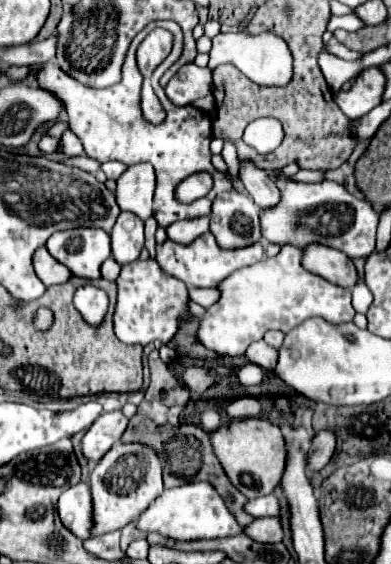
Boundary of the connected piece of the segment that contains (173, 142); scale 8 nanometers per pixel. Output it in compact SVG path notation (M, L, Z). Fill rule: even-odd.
M153 21L153 23L149 23L143 31L139 31L135 35L135 39L133 39L133 43L127 51L127 57L125 57L123 79L121 79L121 83L117 83L113 87L107 87L107 89L85 87L79 81L75 81L73 77L69 77L67 73L63 73L63 69L59 69L57 63L41 65L41 69L37 73L37 83L43 89L51 89L51 93L55 93L63 101L65 111L69 115L69 129L81 139L87 157L91 157L99 163L121 161L125 165L149 161L155 167L157 189L155 189L155 197L153 197L153 217L157 219L157 223L161 227L167 227L167 225L171 225L175 221L181 221L181 219L193 219L193 217L209 215L215 195L219 195L223 191L231 191L233 185L231 185L231 179L225 173L217 171L211 165L211 151L209 151L209 143L213 139L211 117L205 111L197 109L197 107L189 107L189 105L175 107L165 97L165 91L157 81L157 73L165 73L165 61L155 69L155 73L151 77L151 85L153 85L155 95L159 97L167 117L161 125L151 125L141 113L143 75L137 67L135 51L139 47L139 43L157 27L165 27L175 35L173 45L183 45L183 31L179 29L177 23L173 23L173 21ZM199 171L211 173L213 189L203 199L197 199L189 205L179 203L175 199L175 187L179 185L179 179L185 179L185 177L189 177L193 173L199 173Z

